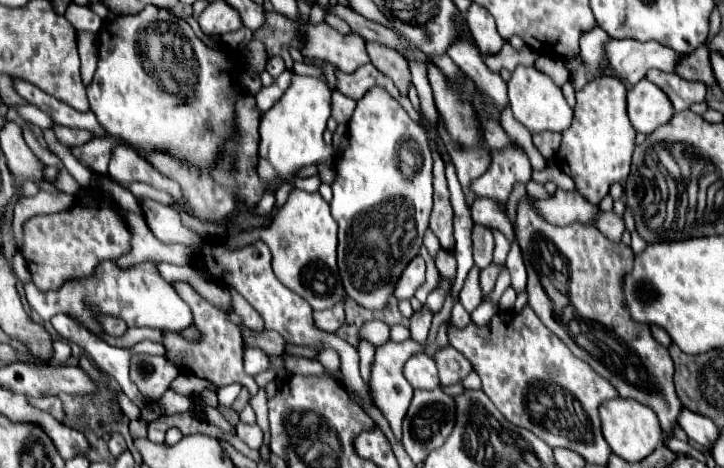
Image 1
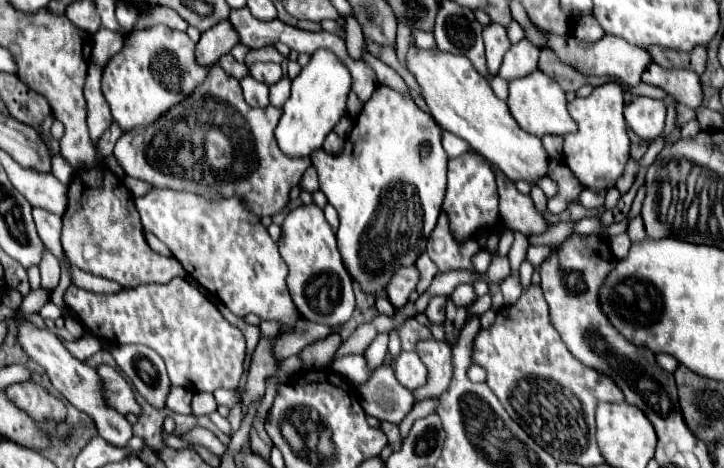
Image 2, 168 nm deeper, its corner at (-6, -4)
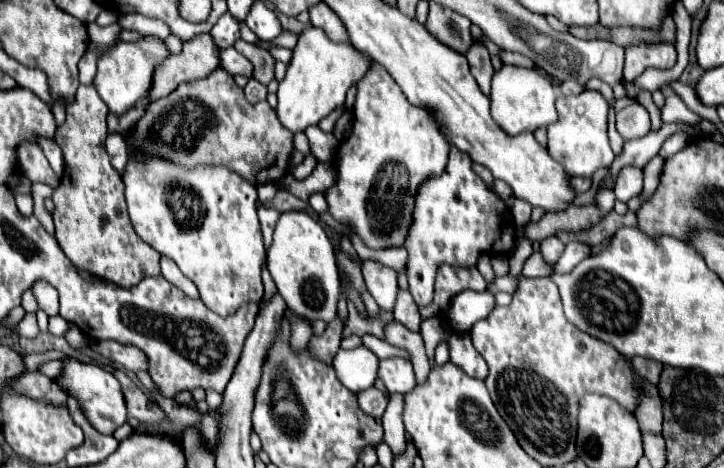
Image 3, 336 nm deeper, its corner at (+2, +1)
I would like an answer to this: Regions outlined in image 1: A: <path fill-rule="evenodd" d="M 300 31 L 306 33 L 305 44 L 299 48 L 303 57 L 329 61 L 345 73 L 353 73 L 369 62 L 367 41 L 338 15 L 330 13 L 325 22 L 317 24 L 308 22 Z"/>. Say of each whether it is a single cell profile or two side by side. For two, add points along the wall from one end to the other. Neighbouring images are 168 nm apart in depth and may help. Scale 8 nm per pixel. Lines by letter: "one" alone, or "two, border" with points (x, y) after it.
A: two, border (324, 22), (327, 22), (342, 33), (351, 30)

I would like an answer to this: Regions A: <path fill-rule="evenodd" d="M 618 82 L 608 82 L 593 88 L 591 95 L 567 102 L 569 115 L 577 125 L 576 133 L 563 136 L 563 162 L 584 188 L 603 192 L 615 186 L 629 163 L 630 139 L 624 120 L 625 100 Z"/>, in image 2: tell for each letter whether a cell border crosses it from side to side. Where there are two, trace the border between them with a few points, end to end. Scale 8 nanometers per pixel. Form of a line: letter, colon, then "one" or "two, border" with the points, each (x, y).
A: one

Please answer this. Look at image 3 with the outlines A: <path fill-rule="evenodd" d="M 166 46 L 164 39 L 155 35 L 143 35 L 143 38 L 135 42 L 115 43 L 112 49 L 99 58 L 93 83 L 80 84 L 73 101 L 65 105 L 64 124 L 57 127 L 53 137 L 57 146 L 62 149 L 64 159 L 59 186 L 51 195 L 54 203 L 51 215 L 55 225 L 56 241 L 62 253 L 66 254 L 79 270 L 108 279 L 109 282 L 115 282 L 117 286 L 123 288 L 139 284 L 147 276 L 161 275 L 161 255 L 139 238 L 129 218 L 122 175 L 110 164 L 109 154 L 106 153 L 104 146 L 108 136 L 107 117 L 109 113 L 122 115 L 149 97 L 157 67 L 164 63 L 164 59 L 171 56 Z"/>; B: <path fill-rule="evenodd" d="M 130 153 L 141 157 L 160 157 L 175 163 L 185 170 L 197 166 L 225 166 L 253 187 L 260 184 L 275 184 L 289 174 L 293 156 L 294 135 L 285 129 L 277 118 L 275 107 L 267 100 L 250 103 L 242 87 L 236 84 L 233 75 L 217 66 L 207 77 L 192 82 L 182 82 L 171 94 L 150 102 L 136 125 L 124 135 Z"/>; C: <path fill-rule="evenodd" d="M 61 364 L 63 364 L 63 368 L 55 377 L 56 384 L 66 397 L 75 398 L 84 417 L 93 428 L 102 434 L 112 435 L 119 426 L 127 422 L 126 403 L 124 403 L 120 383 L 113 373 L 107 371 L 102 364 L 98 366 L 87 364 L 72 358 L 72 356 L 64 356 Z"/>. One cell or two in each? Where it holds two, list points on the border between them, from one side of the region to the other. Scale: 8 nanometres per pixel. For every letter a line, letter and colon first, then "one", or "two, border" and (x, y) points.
A: two, border (93, 83), (96, 92), (109, 112)
B: one
C: one

